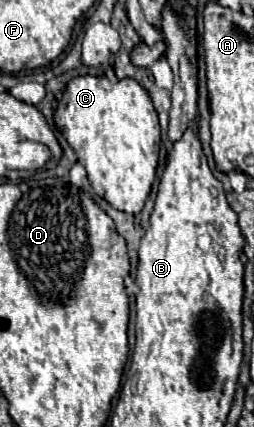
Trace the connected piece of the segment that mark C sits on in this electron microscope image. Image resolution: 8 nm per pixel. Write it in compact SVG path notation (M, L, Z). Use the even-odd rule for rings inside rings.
M81 75L67 83L55 109L55 125L87 169L93 191L115 209L139 213L151 191L159 161L161 129L149 93L135 79L111 83L105 75Z

